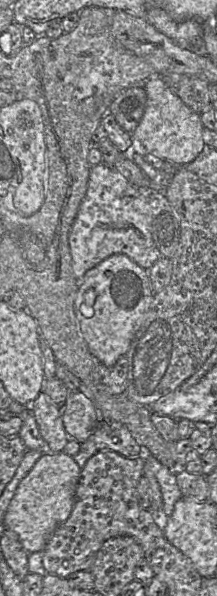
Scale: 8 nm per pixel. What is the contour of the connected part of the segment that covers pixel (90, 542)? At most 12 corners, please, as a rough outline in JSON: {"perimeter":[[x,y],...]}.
{"perimeter":[[97,451],[42,551],[47,573],[89,570],[103,543],[164,536],[137,502],[144,457]]}

